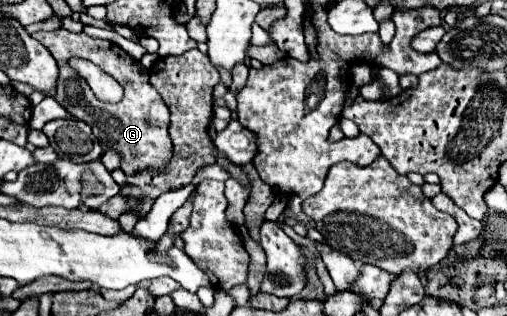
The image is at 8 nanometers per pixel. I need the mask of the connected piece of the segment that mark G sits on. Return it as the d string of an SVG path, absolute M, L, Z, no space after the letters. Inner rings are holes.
M59 27L55 31L37 31L35 39L51 51L51 55L55 57L55 61L59 65L59 87L55 91L55 99L59 99L59 103L75 119L89 123L93 127L95 135L105 145L105 149L113 147L121 153L121 157L123 157L121 169L127 175L133 175L143 169L159 171L159 167L167 165L167 159L171 159L171 137L167 133L169 111L167 111L161 95L155 91L155 87L151 87L149 75L141 73L139 61L131 59L121 47L117 47L111 41L95 39L85 33L73 33L63 27ZM69 57L83 57L83 59L89 59L95 65L99 65L107 75L111 75L113 79L117 79L123 85L123 89L125 89L123 99L119 103L105 103L105 101L97 99L93 95L93 91L89 89L87 81L81 79L67 65Z

